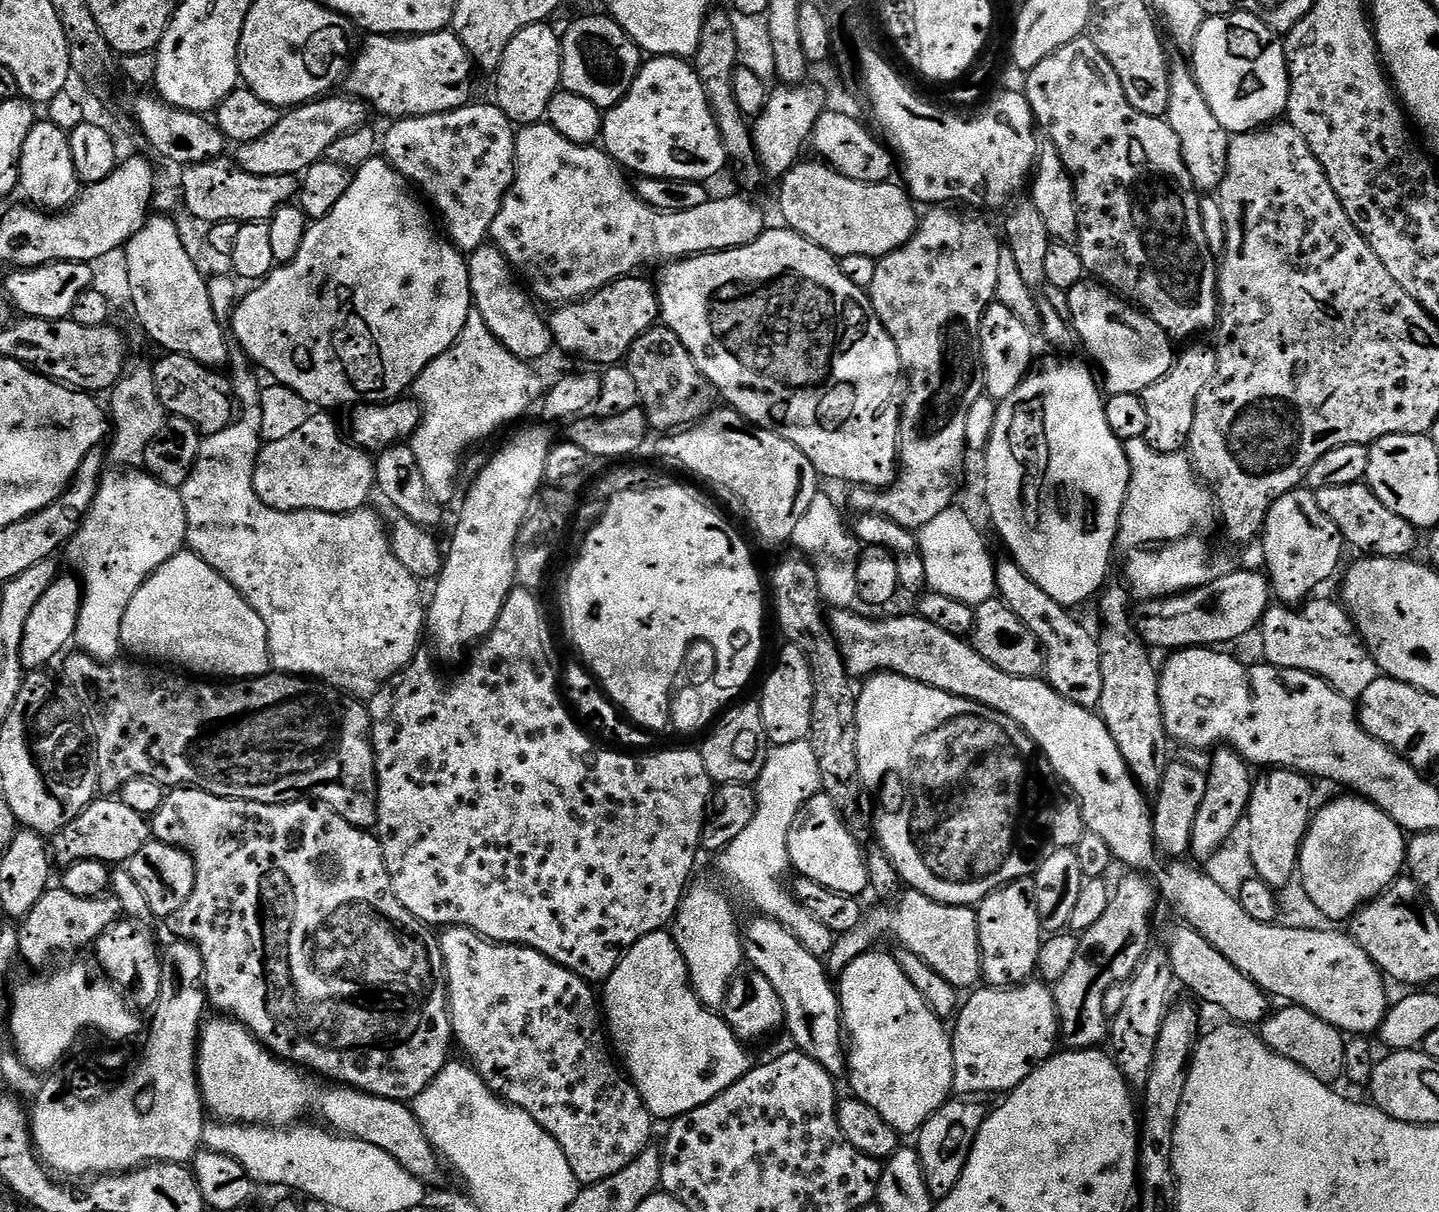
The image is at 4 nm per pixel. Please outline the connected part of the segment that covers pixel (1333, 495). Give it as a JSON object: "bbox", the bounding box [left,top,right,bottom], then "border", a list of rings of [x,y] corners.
{"bbox":[1315,482,1417,560],"border":[[[1361,482],[1350,486],[1326,486],[1315,489],[1318,506],[1322,506],[1322,514],[1338,526],[1345,545],[1354,547],[1360,554],[1369,556],[1385,556],[1402,560],[1413,555],[1416,548],[1417,528],[1402,514],[1394,514],[1390,506],[1386,506],[1374,495],[1367,483]]]}

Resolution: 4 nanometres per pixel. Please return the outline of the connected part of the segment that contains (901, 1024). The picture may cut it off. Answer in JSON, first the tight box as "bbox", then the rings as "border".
{"bbox":[838,950,954,1134],"border":[[[873,950],[862,954],[858,958],[854,958],[854,962],[850,962],[850,966],[846,966],[846,970],[838,978],[838,995],[840,998],[840,1013],[844,1015],[844,1026],[846,1029],[847,1039],[850,1041],[850,1051],[846,1056],[846,1076],[852,1079],[852,1088],[855,1099],[866,1102],[866,1106],[874,1106],[874,1110],[878,1110],[878,1114],[882,1114],[882,1118],[886,1118],[886,1122],[890,1122],[890,1126],[894,1126],[894,1130],[901,1134],[919,1133],[920,1127],[926,1123],[931,1116],[939,1110],[943,1104],[947,1104],[953,1095],[952,1079],[954,1078],[954,1054],[952,1053],[952,1038],[949,1029],[944,1029],[945,1021],[941,1017],[936,1016],[930,1010],[930,1006],[922,998],[922,994],[918,994],[918,990],[914,990],[914,986],[910,986],[910,978],[906,978],[904,971],[898,966],[895,955],[888,956],[881,950]]]}

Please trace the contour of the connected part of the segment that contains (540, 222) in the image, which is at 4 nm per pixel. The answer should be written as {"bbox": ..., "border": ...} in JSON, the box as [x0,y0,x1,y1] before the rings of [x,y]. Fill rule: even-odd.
{"bbox":[490,122,766,306],"border":[[[547,122],[526,124],[517,131],[514,182],[504,196],[502,206],[498,210],[498,218],[494,218],[490,240],[508,260],[508,263],[514,269],[515,275],[521,281],[528,280],[529,285],[527,284],[527,287],[537,301],[545,300],[546,303],[552,304],[551,306],[571,304],[573,300],[582,300],[591,292],[597,292],[599,288],[613,284],[615,280],[621,280],[623,276],[633,275],[637,270],[640,270],[636,268],[644,268],[647,264],[654,263],[659,256],[662,258],[661,261],[671,262],[673,260],[683,260],[689,256],[700,256],[703,252],[725,252],[731,248],[750,246],[750,242],[754,242],[766,231],[763,210],[754,201],[747,200],[744,196],[724,196],[721,200],[710,198],[706,202],[706,206],[697,206],[694,210],[686,210],[685,212],[659,212],[657,208],[652,208],[649,204],[640,200],[630,180],[628,184],[627,178],[629,179],[620,165],[604,151],[603,147],[570,142],[570,138],[562,138],[562,134],[558,134],[558,130],[554,130],[552,125]]]}

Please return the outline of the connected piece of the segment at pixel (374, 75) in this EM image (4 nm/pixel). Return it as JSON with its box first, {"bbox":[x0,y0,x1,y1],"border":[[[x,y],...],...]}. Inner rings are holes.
{"bbox":[346,32,474,118],"border":[[[426,32],[407,38],[400,34],[372,34],[367,39],[355,53],[346,85],[347,91],[355,99],[363,100],[369,109],[377,108],[382,115],[392,116],[388,118],[429,116],[463,108],[473,99],[474,61],[455,32]]]}

